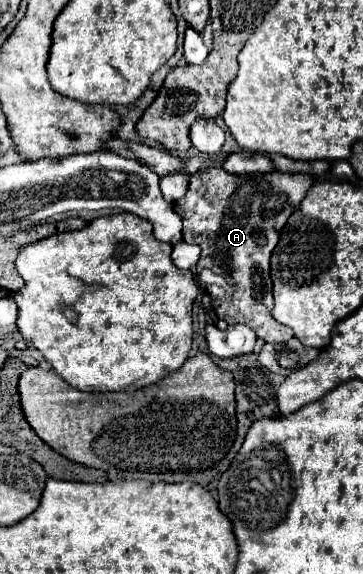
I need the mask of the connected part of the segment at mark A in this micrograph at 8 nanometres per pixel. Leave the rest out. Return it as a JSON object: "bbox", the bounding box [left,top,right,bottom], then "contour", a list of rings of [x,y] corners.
{"bbox":[175,168,313,342],"contour":[[[209,168],[205,172],[191,174],[187,194],[175,204],[175,212],[183,220],[183,240],[189,244],[201,246],[201,258],[197,262],[197,272],[203,268],[213,270],[215,274],[227,276],[227,282],[233,288],[233,298],[239,300],[239,306],[215,306],[215,312],[227,324],[247,324],[257,338],[265,342],[287,342],[293,332],[279,324],[273,316],[273,294],[271,294],[271,276],[269,276],[269,256],[279,242],[279,232],[285,226],[291,212],[305,198],[313,180],[307,174],[285,174],[285,172],[269,172],[269,174],[227,174],[223,168]]]}

